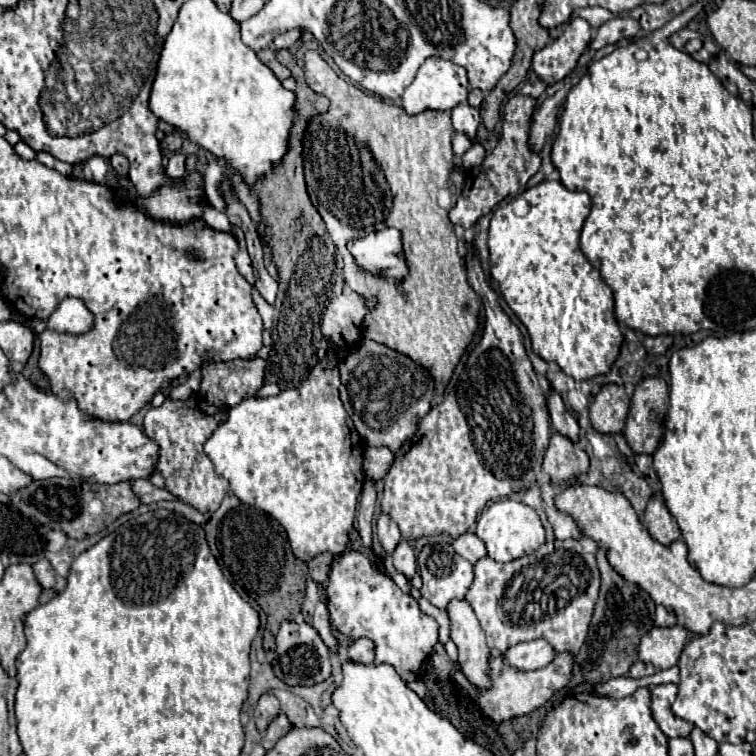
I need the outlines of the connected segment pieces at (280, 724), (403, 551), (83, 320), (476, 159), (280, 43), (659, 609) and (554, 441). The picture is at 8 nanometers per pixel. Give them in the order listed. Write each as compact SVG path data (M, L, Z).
M280 712L272 722L270 722L270 726L268 726L268 730L266 730L266 734L264 734L264 738L262 738L262 746L266 748L266 750L270 750L284 734L288 734L292 730L292 724L290 724L290 720L288 720L288 716L284 714L284 712Z
M402 540L402 542L398 544L398 548L394 550L392 562L394 562L396 572L404 574L406 578L412 578L412 576L414 576L414 572L416 572L416 556L414 556L412 546L410 546L406 540Z
M66 298L60 302L60 306L54 310L54 314L48 318L48 328L64 334L86 334L94 326L92 312L84 306L82 300Z
M474 142L472 144L472 148L468 150L468 152L464 152L464 156L460 158L462 160L462 166L466 168L466 170L470 170L472 166L480 166L482 164L482 160L484 160L484 146L482 144L478 144L478 142Z
M296 29L286 31L274 39L273 43L277 50L290 48L301 38L302 30Z
M656 606L656 618L654 618L656 626L674 626L676 624L676 616L666 610L664 606Z
M552 430L552 438L544 454L544 472L550 476L550 482L568 482L580 474L586 474L588 466L588 454L572 444L566 436Z

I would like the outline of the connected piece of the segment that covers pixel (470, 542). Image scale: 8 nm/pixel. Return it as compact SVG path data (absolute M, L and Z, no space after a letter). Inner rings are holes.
M464 532L464 534L460 534L458 538L454 538L452 540L452 548L456 550L456 554L460 554L462 558L466 558L468 562L476 562L478 558L482 558L482 556L486 556L486 546L484 546L484 542L476 536L476 534L472 534L472 532Z

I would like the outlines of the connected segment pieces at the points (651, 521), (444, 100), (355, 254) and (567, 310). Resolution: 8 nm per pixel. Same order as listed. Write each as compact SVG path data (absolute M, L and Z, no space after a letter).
M652 498L646 506L646 528L654 540L664 546L670 546L674 540L680 538L680 528L672 514L668 512L666 504L658 498Z
M428 58L418 68L414 82L406 88L406 92L402 96L402 108L410 116L420 114L424 110L452 110L454 106L464 102L466 96L468 96L466 70L462 70L462 66L458 66L458 64L446 62L442 58Z
M384 228L356 238L348 242L348 250L362 272L370 272L380 278L394 278L396 282L402 282L408 274L400 230L396 228Z
M544 180L520 194L530 204L526 216L516 216L512 204L498 208L490 222L490 274L498 282L500 292L520 322L526 326L534 352L546 362L556 362L574 380L588 380L606 374L620 354L622 332L614 318L614 296L600 272L590 266L580 250L580 230L584 218L590 214L590 196L586 192L572 192L562 182Z

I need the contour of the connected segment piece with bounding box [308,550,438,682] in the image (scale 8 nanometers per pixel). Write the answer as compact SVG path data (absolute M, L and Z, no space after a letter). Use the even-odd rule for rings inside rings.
M356 550L344 554L320 554L308 562L310 578L326 586L332 624L344 636L370 638L376 644L374 664L392 664L404 682L414 682L424 660L438 642L438 624L426 616L412 596L406 596L386 574L376 570L368 556ZM328 578L328 582L326 582Z

